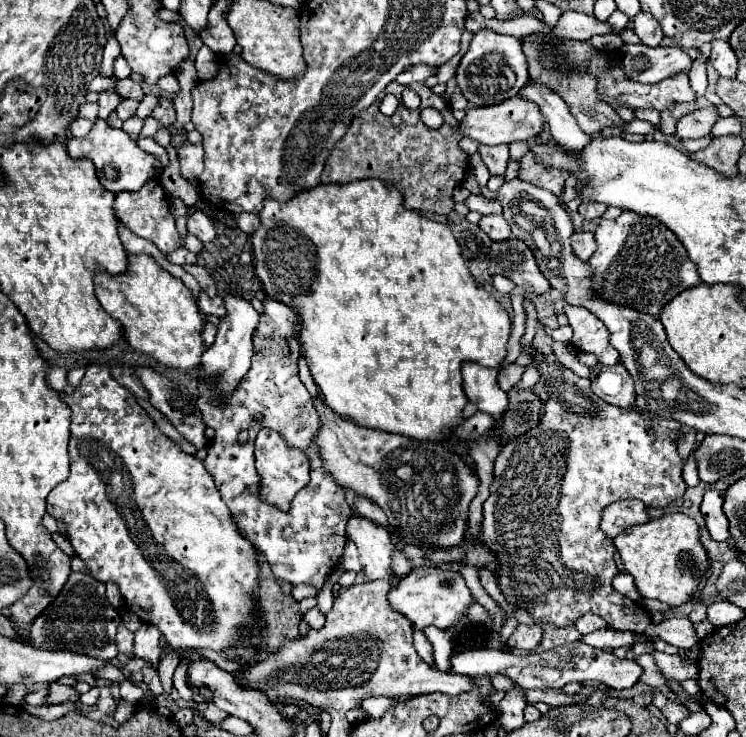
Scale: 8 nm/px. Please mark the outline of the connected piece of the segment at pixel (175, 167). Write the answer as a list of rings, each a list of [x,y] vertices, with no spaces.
[[[173,147],[167,149],[169,153],[169,165],[163,169],[161,173],[161,187],[167,191],[169,197],[179,197],[185,201],[185,205],[193,205],[199,201],[199,193],[195,189],[193,183],[189,183],[187,179],[181,177],[181,171],[179,171],[179,157],[177,157],[177,151]]]

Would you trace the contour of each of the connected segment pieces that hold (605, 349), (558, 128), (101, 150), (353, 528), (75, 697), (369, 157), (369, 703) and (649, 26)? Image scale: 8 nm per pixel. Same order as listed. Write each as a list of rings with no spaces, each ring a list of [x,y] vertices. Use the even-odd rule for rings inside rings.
[[[565,303],[565,315],[573,327],[573,347],[579,351],[591,351],[597,355],[599,363],[615,365],[619,361],[619,351],[609,343],[609,331],[597,315],[591,315],[585,307],[573,307]]]
[[[529,79],[527,85],[521,89],[521,97],[539,107],[555,143],[559,143],[561,147],[567,147],[567,151],[573,151],[573,153],[587,145],[589,135],[585,135],[579,129],[567,103],[551,87]]]
[[[103,119],[95,121],[95,131],[91,135],[81,137],[81,139],[71,139],[67,143],[67,153],[71,159],[81,159],[85,155],[89,161],[95,163],[99,183],[107,187],[143,187],[147,179],[159,177],[159,167],[163,167],[153,155],[141,151],[135,143],[133,137],[129,137],[123,129],[113,129],[109,127]]]
[[[353,515],[349,517],[349,523],[347,523],[347,537],[357,545],[359,559],[363,565],[363,575],[369,581],[385,579],[391,583],[391,587],[399,585],[403,577],[399,577],[391,569],[395,545],[391,541],[391,533],[385,527]]]
[[[51,683],[47,703],[65,703],[65,701],[79,701],[79,693],[73,687]]]
[[[393,81],[393,83],[389,83],[389,85],[387,85],[387,87],[385,87],[385,89],[383,89],[383,91],[379,93],[379,97],[377,97],[377,101],[375,101],[375,103],[373,103],[373,105],[371,105],[371,107],[369,107],[367,111],[361,111],[361,113],[359,113],[359,115],[357,115],[357,117],[353,119],[353,123],[351,123],[351,127],[347,129],[347,133],[343,135],[343,139],[341,139],[341,141],[339,141],[339,143],[335,145],[335,151],[331,151],[331,155],[329,155],[329,159],[327,159],[327,167],[325,167],[325,171],[323,171],[323,175],[321,175],[321,183],[325,183],[325,185],[333,185],[333,183],[337,183],[337,185],[345,185],[345,183],[351,183],[351,181],[359,181],[359,179],[379,179],[379,181],[385,181],[385,183],[391,183],[391,185],[395,185],[395,187],[397,187],[397,189],[401,191],[401,195],[403,195],[403,207],[405,207],[405,209],[411,209],[411,211],[419,211],[419,213],[437,213],[437,215],[447,215],[447,213],[451,213],[451,211],[453,211],[453,201],[451,201],[451,197],[453,197],[453,191],[455,191],[455,189],[457,189],[459,185],[463,185],[463,179],[465,179],[465,173],[467,173],[467,169],[469,169],[469,157],[467,157],[467,155],[465,155],[465,153],[463,153],[463,151],[459,149],[459,141],[461,141],[461,135],[459,135],[459,133],[455,131],[455,127],[459,127],[459,121],[457,121],[457,119],[453,117],[453,113],[451,113],[451,107],[449,107],[449,103],[447,103],[445,99],[441,99],[439,95],[435,95],[435,93],[433,93],[431,89],[427,89],[427,87],[423,85],[423,83],[413,83],[413,85],[409,85],[409,89],[413,89],[413,91],[415,91],[415,93],[417,93],[417,95],[421,97],[421,107],[419,107],[419,109],[415,109],[415,111],[411,111],[411,109],[407,109],[407,107],[405,107],[405,105],[401,103],[401,93],[403,93],[403,89],[405,89],[405,87],[403,87],[403,85],[399,85],[399,83],[395,83],[395,81]],[[387,93],[393,93],[393,95],[395,95],[395,97],[399,99],[399,103],[401,103],[401,105],[397,107],[397,111],[395,111],[395,115],[391,115],[391,117],[385,117],[385,115],[383,115],[383,113],[379,111],[379,105],[381,105],[381,99],[383,99],[383,97],[385,97]],[[425,107],[433,107],[433,109],[437,109],[437,111],[439,111],[439,113],[443,115],[443,125],[441,125],[439,129],[433,129],[433,131],[431,131],[431,129],[427,129],[427,127],[423,125],[423,121],[419,119],[419,111],[421,111],[421,109],[425,109]]]
[[[379,697],[379,699],[365,699],[361,703],[361,707],[373,715],[373,719],[381,719],[393,705],[397,703],[397,699],[387,699],[387,697]]]
[[[639,13],[633,19],[633,29],[635,29],[635,33],[637,33],[637,37],[641,39],[643,45],[649,45],[649,47],[659,47],[661,45],[663,31],[661,31],[659,23],[655,23],[655,19],[651,19],[651,15]]]

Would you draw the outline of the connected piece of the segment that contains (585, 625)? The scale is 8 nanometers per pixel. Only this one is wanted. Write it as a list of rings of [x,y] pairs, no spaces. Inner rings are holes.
[[[587,613],[587,615],[583,615],[583,617],[579,617],[577,621],[575,621],[575,627],[577,627],[577,631],[579,633],[593,633],[593,631],[597,631],[597,629],[603,629],[603,627],[607,627],[607,623],[601,619],[601,617],[597,617],[597,615],[593,615],[593,613]]]

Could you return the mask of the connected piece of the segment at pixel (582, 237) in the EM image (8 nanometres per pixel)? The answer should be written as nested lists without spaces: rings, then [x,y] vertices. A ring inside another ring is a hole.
[[[575,233],[571,235],[571,247],[573,247],[573,255],[581,261],[587,261],[593,251],[595,251],[595,239],[593,239],[593,233]]]

